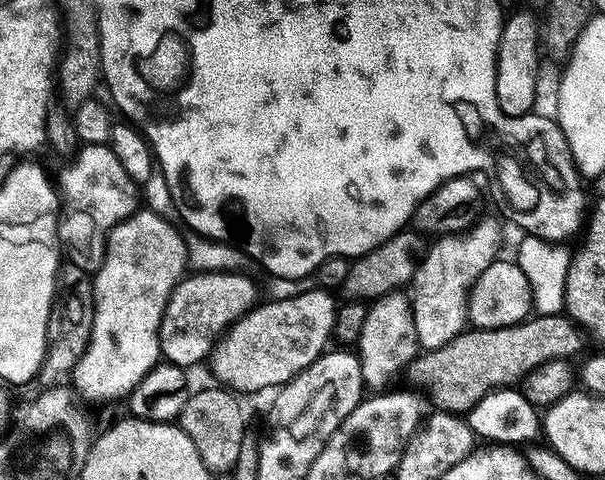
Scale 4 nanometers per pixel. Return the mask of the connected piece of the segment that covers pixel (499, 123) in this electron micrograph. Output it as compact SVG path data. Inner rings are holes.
M498 107L498 119L489 123L484 146L491 154L500 191L509 207L509 220L525 234L564 243L581 227L584 219L583 176L557 120L537 113L531 111L520 117L509 117Z

